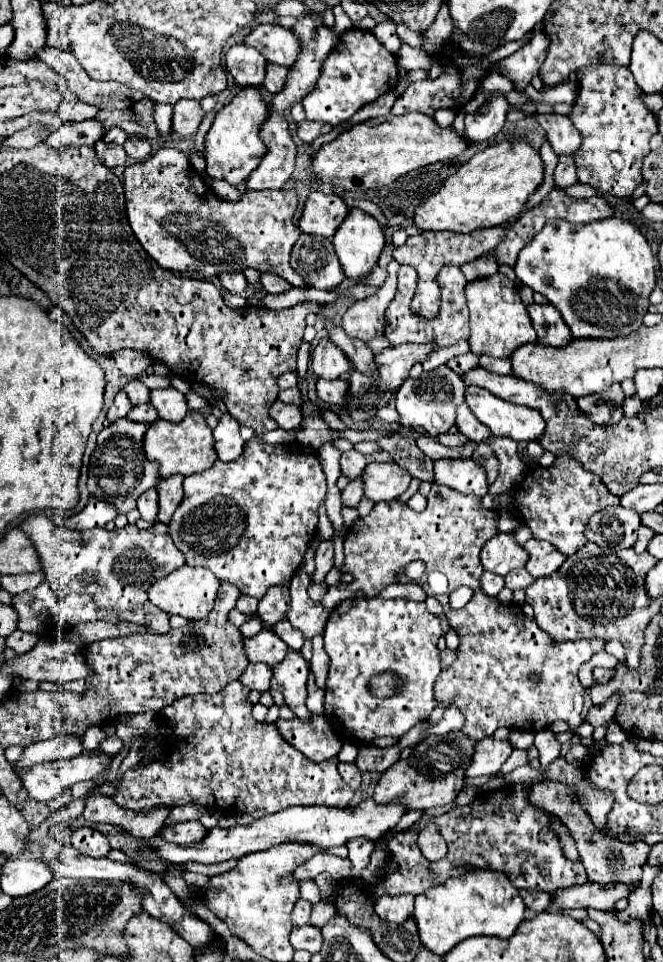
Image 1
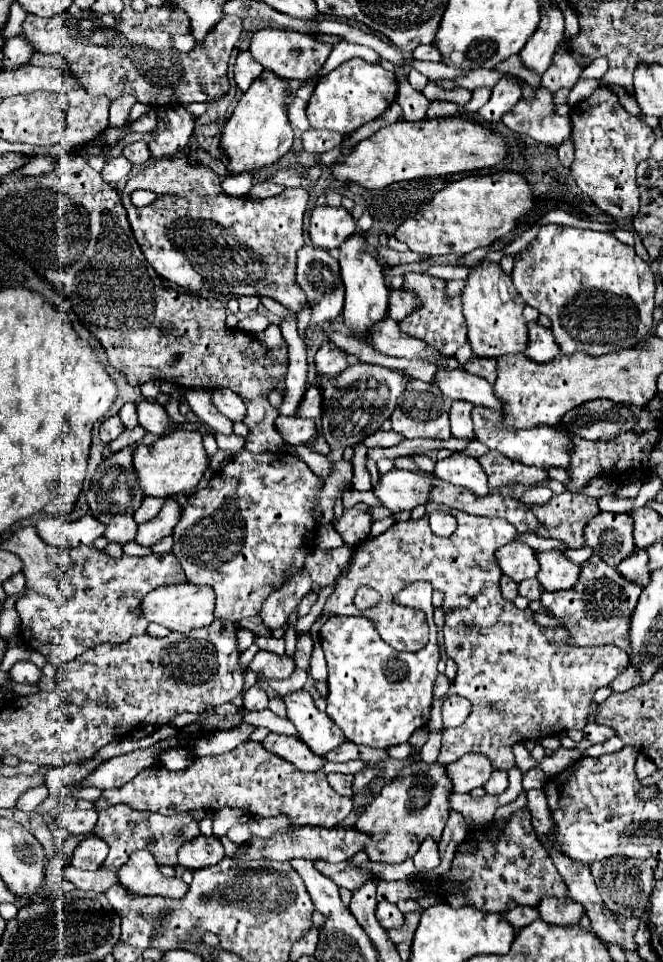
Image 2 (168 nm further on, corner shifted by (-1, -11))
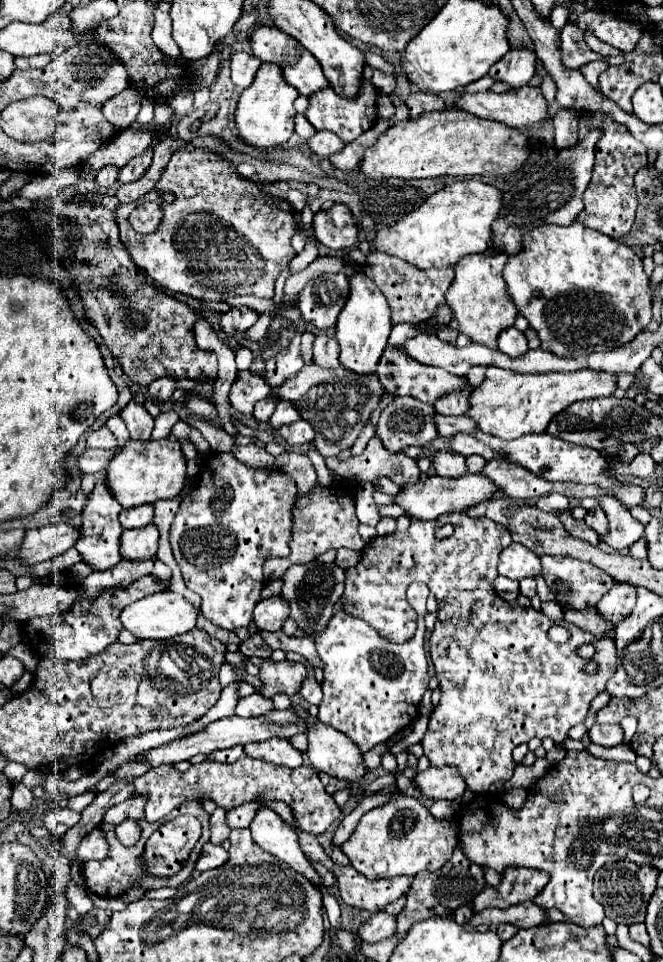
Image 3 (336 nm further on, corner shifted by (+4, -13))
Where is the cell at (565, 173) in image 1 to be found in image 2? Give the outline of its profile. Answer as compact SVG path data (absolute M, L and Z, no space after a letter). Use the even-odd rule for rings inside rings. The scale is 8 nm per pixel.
M572 138L564 140L564 142L558 146L558 156L560 156L560 162L562 162L564 166L570 166L570 164L572 164L572 160L574 160L574 142L572 142Z

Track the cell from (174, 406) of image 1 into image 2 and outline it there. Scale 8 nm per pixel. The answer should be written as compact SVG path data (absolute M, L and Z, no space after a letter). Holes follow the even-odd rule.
M148 400L138 402L138 424L148 430L150 434L164 434L168 430L170 424L170 416L166 414L166 410L160 404L152 404Z

